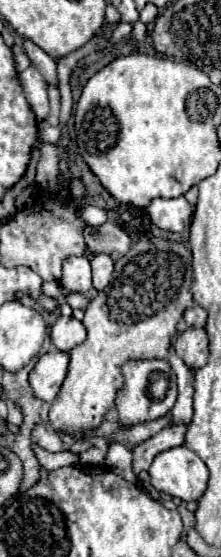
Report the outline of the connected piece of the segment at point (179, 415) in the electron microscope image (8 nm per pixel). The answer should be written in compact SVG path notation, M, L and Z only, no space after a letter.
M170 348L170 358L168 362L172 364L172 370L178 376L178 400L174 404L174 408L170 410L170 422L174 426L188 426L188 422L192 420L192 394L194 394L194 376L190 372L190 368L174 354L174 350Z

